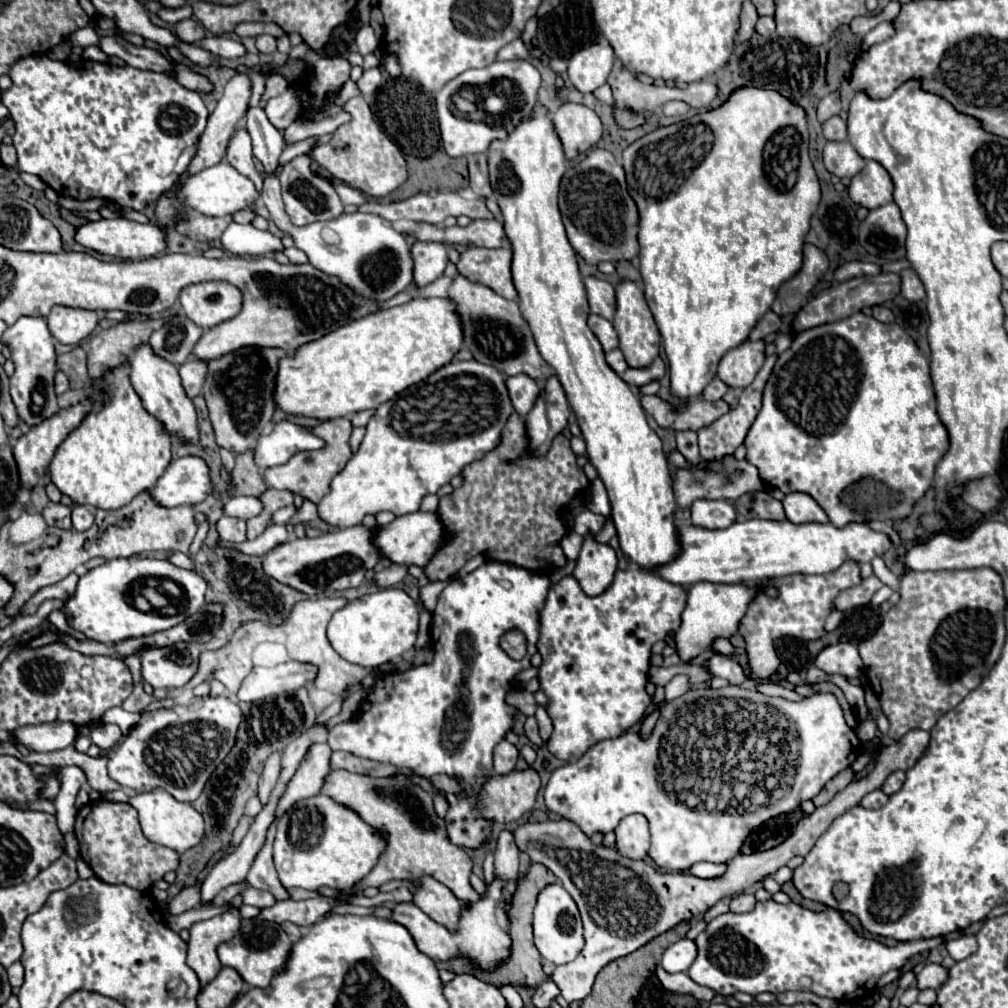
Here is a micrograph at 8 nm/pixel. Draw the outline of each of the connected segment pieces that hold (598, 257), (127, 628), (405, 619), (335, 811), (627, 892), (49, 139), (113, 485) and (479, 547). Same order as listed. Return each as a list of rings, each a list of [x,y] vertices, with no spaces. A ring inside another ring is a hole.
[[[593,148],[581,162],[567,168],[561,178],[559,210],[573,250],[589,264],[603,260],[619,262],[631,260],[639,254],[639,214],[637,206],[627,194],[623,166],[617,164],[609,150]]]
[[[115,558],[115,560],[107,560],[105,564],[89,570],[87,574],[83,574],[77,582],[75,592],[63,602],[61,612],[65,614],[65,618],[69,620],[69,624],[85,634],[89,640],[95,642],[103,642],[103,644],[115,644],[127,638],[141,638],[141,636],[149,636],[155,632],[163,632],[167,628],[173,628],[177,624],[181,624],[185,618],[193,616],[203,604],[205,604],[205,590],[207,590],[207,582],[191,572],[191,570],[183,570],[183,568],[175,568],[173,564],[165,562],[165,560],[155,560],[155,558]],[[147,576],[161,576],[161,578],[169,578],[173,580],[181,590],[183,590],[183,602],[179,602],[177,614],[173,616],[163,616],[159,612],[139,612],[129,598],[129,584],[135,582],[137,578],[147,578]]]
[[[383,588],[337,610],[329,622],[327,638],[345,660],[365,668],[377,668],[385,662],[401,658],[413,648],[417,640],[417,626],[419,610],[413,598],[401,588]]]
[[[317,794],[293,804],[279,818],[273,862],[285,888],[349,888],[369,874],[383,850],[385,838],[379,832],[365,824],[353,810]]]
[[[913,730],[911,734],[907,734],[903,738],[903,744],[901,742],[895,742],[891,746],[885,746],[879,750],[879,758],[877,758],[877,764],[875,768],[861,780],[855,780],[851,782],[845,790],[841,790],[829,804],[817,808],[813,814],[805,816],[803,820],[799,820],[795,832],[779,846],[767,850],[767,852],[755,852],[755,854],[737,854],[737,858],[733,858],[729,864],[727,864],[727,872],[719,878],[713,878],[713,880],[701,880],[697,876],[691,876],[691,874],[685,874],[685,872],[679,872],[679,874],[661,874],[657,872],[653,866],[645,864],[643,860],[629,860],[629,858],[623,858],[617,854],[615,848],[603,848],[603,846],[593,846],[591,840],[569,820],[557,820],[557,822],[543,822],[543,824],[521,824],[513,830],[513,838],[515,838],[515,844],[521,852],[527,852],[531,856],[533,862],[539,862],[539,864],[545,864],[557,878],[559,882],[563,884],[563,888],[571,894],[571,898],[575,900],[579,912],[581,912],[581,918],[583,918],[583,924],[587,924],[585,928],[585,948],[581,950],[581,954],[569,962],[569,964],[563,964],[563,966],[557,966],[555,972],[553,972],[553,982],[561,988],[563,992],[563,998],[567,1002],[573,1002],[573,1000],[583,1000],[589,992],[591,992],[591,986],[595,982],[595,976],[597,972],[607,966],[611,960],[615,958],[621,958],[621,956],[627,956],[631,952],[635,952],[639,946],[647,944],[651,938],[671,930],[673,926],[677,926],[679,922],[683,920],[691,920],[693,916],[701,914],[701,912],[707,912],[711,906],[715,906],[719,900],[735,894],[735,892],[743,892],[747,890],[749,886],[761,882],[767,874],[775,872],[777,868],[785,866],[793,856],[805,856],[815,840],[829,828],[829,824],[841,816],[845,810],[857,806],[861,802],[861,798],[877,788],[881,788],[881,784],[885,782],[885,778],[895,772],[895,770],[907,770],[911,768],[925,752],[925,748],[929,746],[929,732],[923,732],[923,730]]]
[[[27,56],[13,64],[9,76],[13,86],[3,92],[1,102],[9,108],[15,122],[13,146],[19,158],[17,170],[39,176],[57,194],[75,200],[105,198],[119,208],[143,212],[185,174],[197,154],[197,144],[209,118],[195,90],[187,90],[177,80],[151,70],[93,60],[57,62],[47,56]]]
[[[121,366],[111,370],[101,382],[93,382],[89,388],[89,396],[93,396],[93,410],[85,420],[59,444],[51,464],[49,474],[51,482],[73,502],[83,506],[95,506],[105,510],[115,510],[129,504],[139,492],[149,490],[157,478],[163,474],[167,464],[171,462],[171,434],[162,424],[143,408],[139,394],[133,390],[129,376],[121,372]]]
[[[513,414],[503,430],[503,442],[499,444],[499,448],[489,452],[483,460],[469,464],[463,470],[463,478],[463,486],[453,490],[451,496],[441,498],[439,502],[439,518],[453,538],[425,566],[425,574],[429,580],[445,580],[453,572],[459,572],[465,566],[465,562],[477,556],[479,552],[485,552],[487,560],[517,564],[533,572],[549,572],[553,568],[565,566],[565,554],[559,546],[559,540],[567,534],[561,506],[579,496],[589,482],[583,470],[577,466],[577,456],[573,454],[571,444],[563,434],[559,434],[553,440],[551,450],[543,458],[527,456],[525,422],[517,414]]]

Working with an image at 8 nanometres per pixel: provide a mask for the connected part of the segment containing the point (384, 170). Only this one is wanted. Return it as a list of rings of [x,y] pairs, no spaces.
[[[363,98],[349,100],[343,110],[351,112],[351,122],[339,126],[329,144],[317,146],[311,152],[313,160],[327,168],[335,178],[369,196],[387,196],[407,180],[407,168],[401,150],[383,134],[379,124],[373,120],[369,104]]]

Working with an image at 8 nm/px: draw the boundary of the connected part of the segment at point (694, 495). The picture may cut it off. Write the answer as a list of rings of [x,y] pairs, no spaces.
[[[735,456],[721,458],[721,460],[701,460],[703,466],[689,462],[687,468],[671,468],[673,492],[679,508],[691,508],[695,500],[737,500],[741,494],[763,490],[765,484],[753,464],[747,460],[737,460]]]

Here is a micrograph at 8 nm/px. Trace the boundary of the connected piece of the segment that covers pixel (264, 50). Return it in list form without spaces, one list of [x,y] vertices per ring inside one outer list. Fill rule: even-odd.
[[[263,34],[263,36],[257,36],[257,50],[261,54],[271,54],[277,50],[277,40],[269,34]]]

